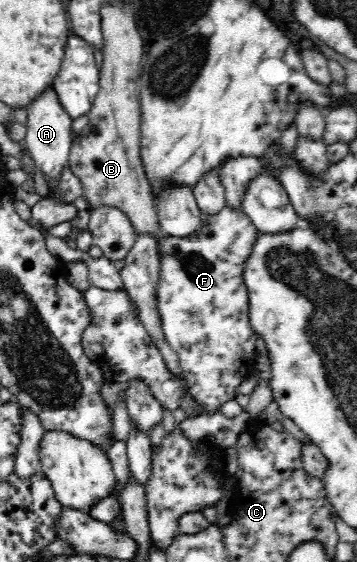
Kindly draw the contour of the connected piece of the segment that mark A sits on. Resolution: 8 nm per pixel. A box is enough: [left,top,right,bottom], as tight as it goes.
[25,87,74,205]

